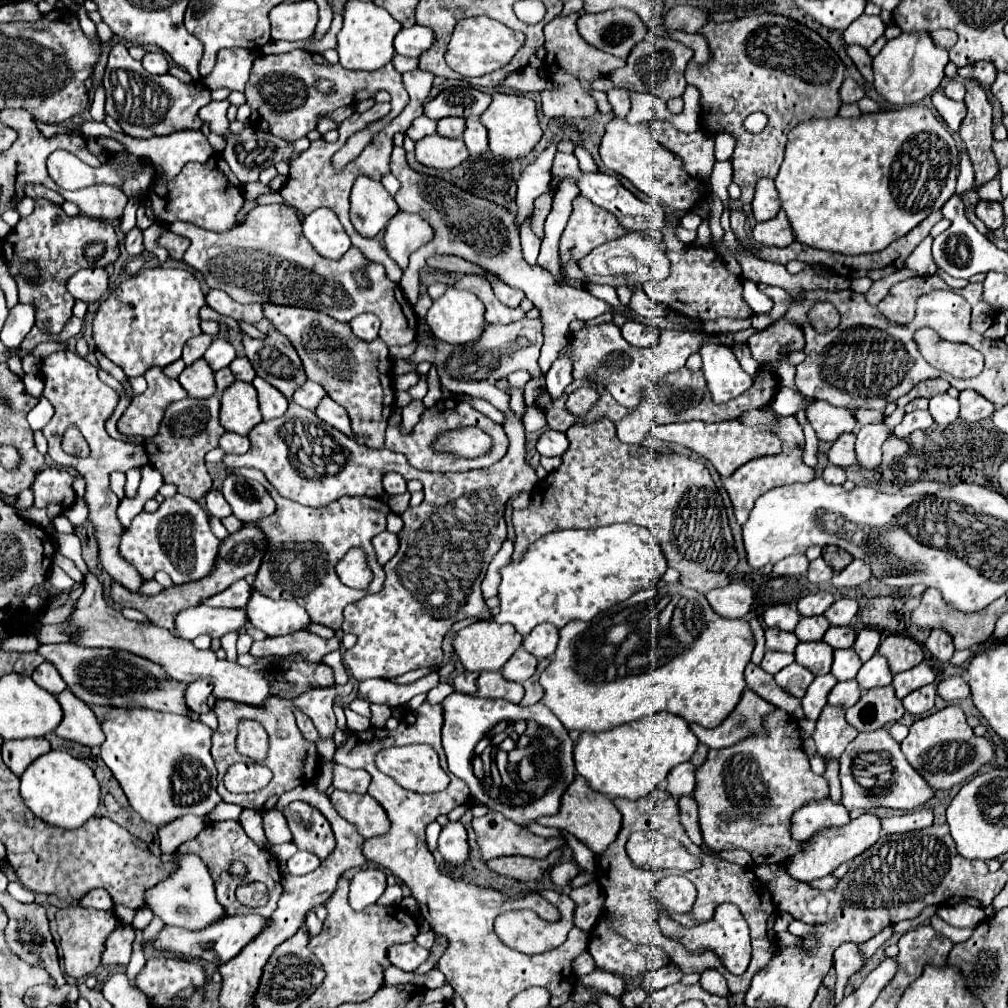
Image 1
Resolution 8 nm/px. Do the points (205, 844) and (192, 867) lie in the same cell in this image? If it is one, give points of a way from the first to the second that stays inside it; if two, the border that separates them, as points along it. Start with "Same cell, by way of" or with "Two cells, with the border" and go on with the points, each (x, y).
Two cells, with the border (177, 852), (179, 854), (196, 854), (202, 858), (212, 876), (216, 899), (224, 908), (226, 916)

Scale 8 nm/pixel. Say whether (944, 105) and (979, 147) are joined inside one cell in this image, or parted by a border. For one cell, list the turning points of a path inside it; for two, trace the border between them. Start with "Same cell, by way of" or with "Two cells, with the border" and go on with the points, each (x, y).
Two cells, with the border (958, 132), (960, 125), (962, 124), (962, 121), (964, 120), (964, 117), (967, 113), (966, 104), (963, 101)

